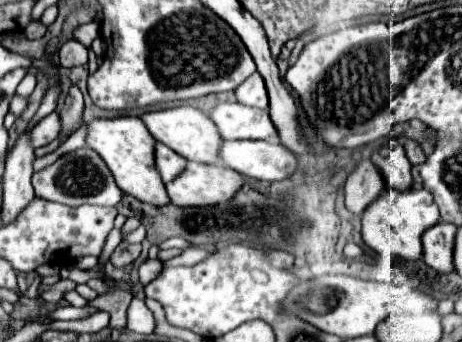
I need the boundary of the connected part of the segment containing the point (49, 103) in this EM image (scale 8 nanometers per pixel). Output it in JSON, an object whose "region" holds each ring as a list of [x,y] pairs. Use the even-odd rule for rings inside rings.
{"region":[[[60,84],[58,86],[54,86],[54,88],[50,88],[48,90],[48,94],[46,94],[46,98],[44,98],[44,102],[42,102],[42,106],[38,108],[38,112],[34,114],[34,118],[28,122],[28,126],[34,126],[34,124],[38,124],[42,118],[46,118],[54,108],[56,108],[56,100],[58,100],[58,92],[60,92]]]}

